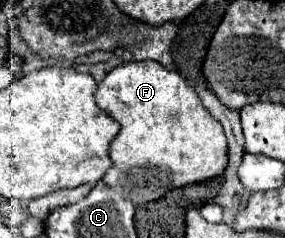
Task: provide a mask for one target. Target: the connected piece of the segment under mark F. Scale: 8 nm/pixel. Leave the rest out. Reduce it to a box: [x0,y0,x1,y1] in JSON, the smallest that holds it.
[94,61,228,205]

